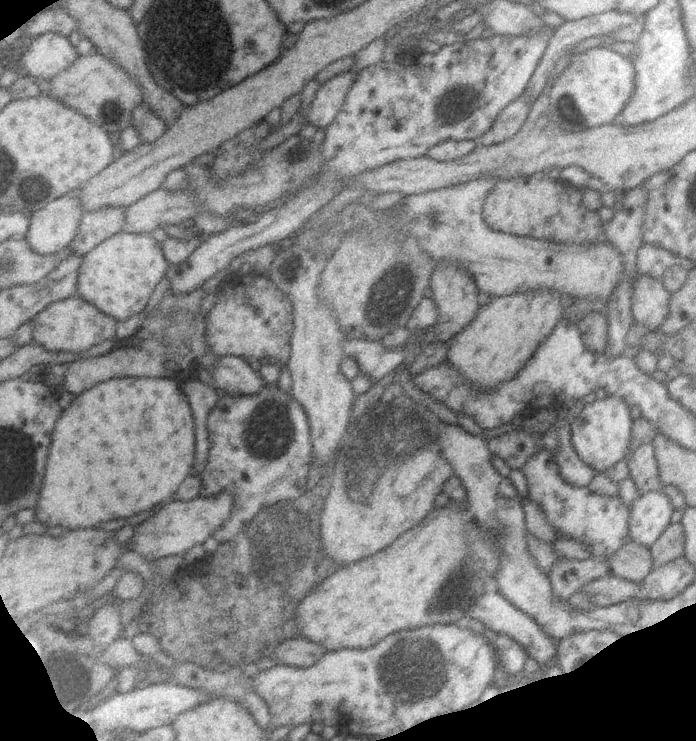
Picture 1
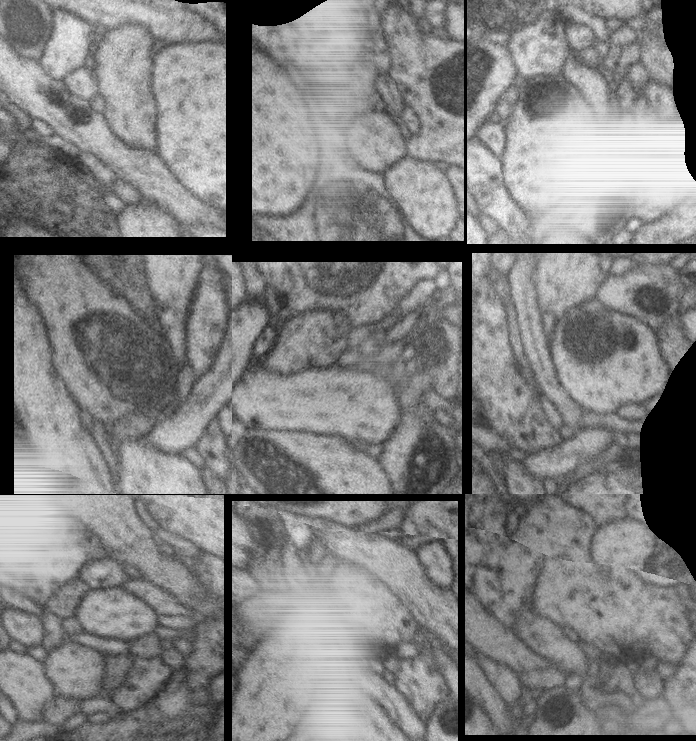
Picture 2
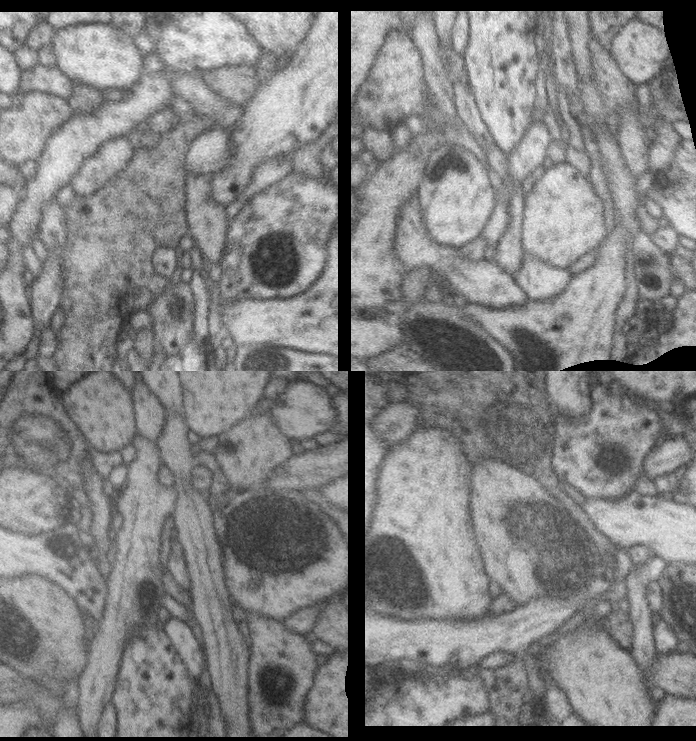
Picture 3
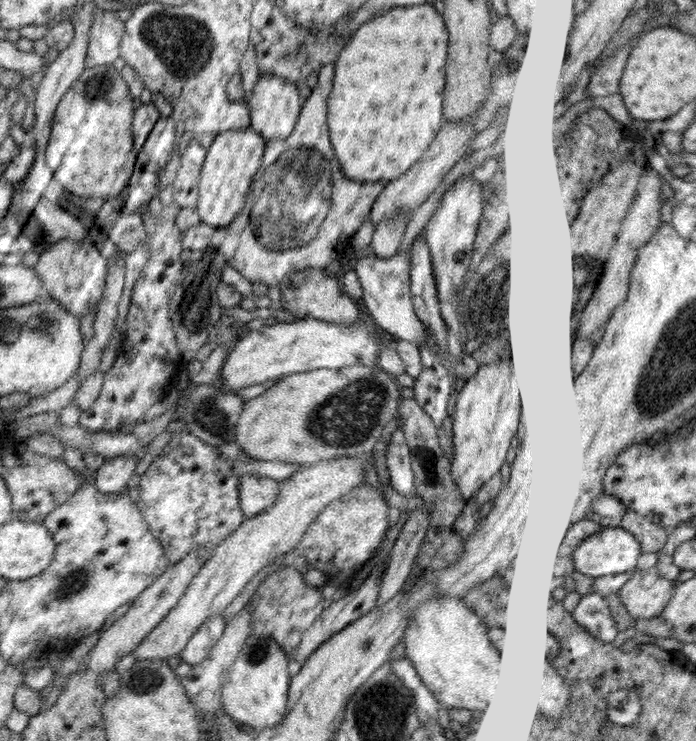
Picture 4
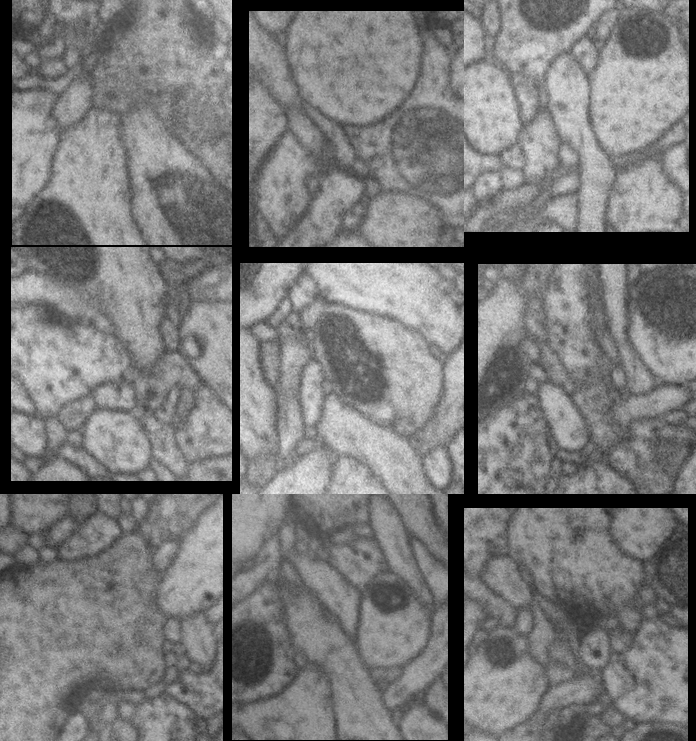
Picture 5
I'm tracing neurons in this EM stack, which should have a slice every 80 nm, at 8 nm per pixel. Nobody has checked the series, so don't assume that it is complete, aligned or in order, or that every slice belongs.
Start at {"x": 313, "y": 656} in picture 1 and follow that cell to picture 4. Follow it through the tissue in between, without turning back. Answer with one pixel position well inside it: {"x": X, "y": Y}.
{"x": 693, "y": 222}

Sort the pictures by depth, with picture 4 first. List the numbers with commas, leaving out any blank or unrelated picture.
4, 2, 5, 3, 1

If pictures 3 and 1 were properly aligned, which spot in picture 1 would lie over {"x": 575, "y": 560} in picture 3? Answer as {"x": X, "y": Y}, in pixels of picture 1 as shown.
{"x": 382, "y": 429}

